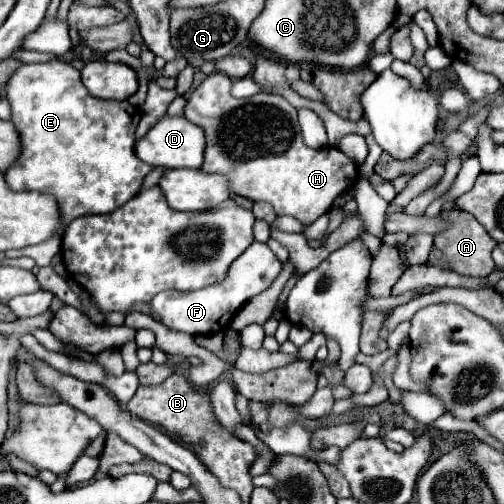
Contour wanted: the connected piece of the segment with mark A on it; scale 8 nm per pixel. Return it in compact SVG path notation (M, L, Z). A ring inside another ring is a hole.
M444 210L442 214L444 214L444 220L448 222L448 228L434 236L434 246L436 246L436 250L442 252L446 264L454 272L460 272L460 274L488 276L494 270L490 254L492 254L496 242L488 236L484 226L472 214L462 212L462 210Z

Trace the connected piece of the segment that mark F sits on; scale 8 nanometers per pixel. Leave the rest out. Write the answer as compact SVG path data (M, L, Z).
M252 242L252 246L248 246L248 250L240 258L236 258L236 262L232 262L224 282L216 282L216 286L208 286L194 292L176 292L176 290L160 292L156 298L152 298L150 306L160 316L160 322L170 330L186 332L192 336L214 334L212 330L226 328L232 316L250 298L264 292L276 280L280 270L282 270L282 262L274 256L274 252L262 242Z

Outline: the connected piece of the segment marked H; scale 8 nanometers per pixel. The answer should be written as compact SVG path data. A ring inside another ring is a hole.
M210 74L192 92L184 108L184 118L200 126L206 134L202 170L226 176L230 192L252 202L268 202L278 216L290 214L302 224L312 224L318 216L330 210L336 196L354 184L358 178L358 168L354 172L356 164L338 148L326 146L312 150L304 146L296 108L292 106L290 110L290 104L282 96L260 92L246 100L238 100L230 94L230 84L232 80L226 74Z

